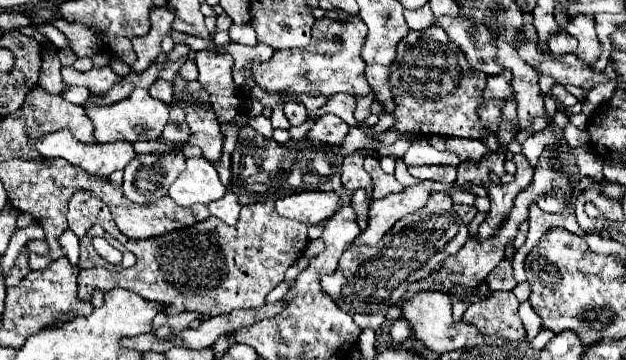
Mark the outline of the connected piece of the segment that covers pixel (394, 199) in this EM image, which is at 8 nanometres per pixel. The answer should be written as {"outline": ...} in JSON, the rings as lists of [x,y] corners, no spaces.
{"outline":[[[420,181],[414,187],[404,187],[398,193],[390,193],[388,197],[374,199],[368,211],[368,229],[360,233],[360,237],[354,243],[368,243],[376,245],[380,237],[402,217],[422,209],[426,201],[430,199],[432,193],[432,183],[434,181]]]}

